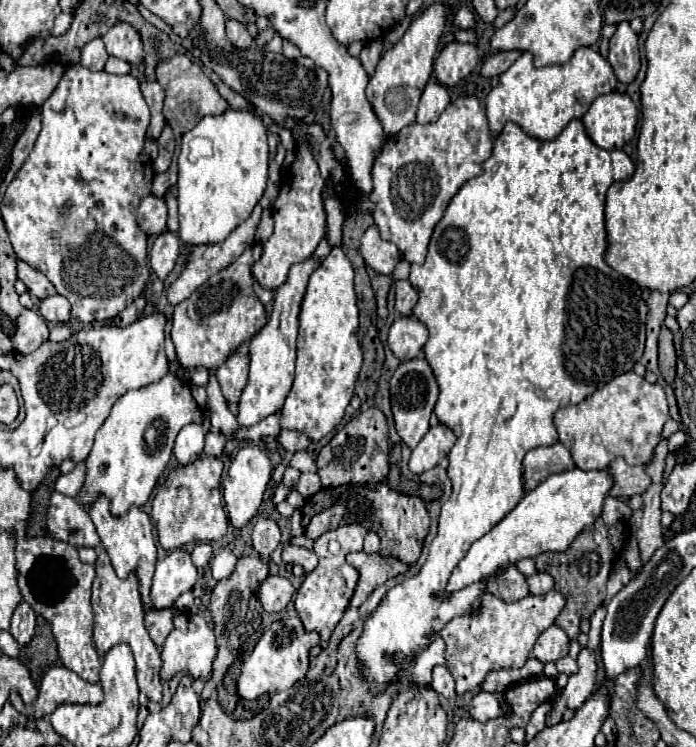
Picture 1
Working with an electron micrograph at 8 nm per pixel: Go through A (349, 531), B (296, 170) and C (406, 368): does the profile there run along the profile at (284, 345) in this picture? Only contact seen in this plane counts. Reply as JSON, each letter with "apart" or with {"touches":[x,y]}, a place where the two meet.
{"A":"apart","B":{"touches":[290,267]},"C":"apart"}

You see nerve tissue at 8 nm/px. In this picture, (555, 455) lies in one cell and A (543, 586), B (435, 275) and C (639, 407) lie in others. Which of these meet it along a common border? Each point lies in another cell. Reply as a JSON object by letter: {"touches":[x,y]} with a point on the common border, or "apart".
{"A":"apart","B":{"touches":[524,457]},"C":{"touches":[569,451]}}

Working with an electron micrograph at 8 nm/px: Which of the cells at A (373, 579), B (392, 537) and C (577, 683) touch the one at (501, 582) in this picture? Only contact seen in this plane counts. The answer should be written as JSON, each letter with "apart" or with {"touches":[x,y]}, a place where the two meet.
{"A":"apart","B":"apart","C":"apart"}

